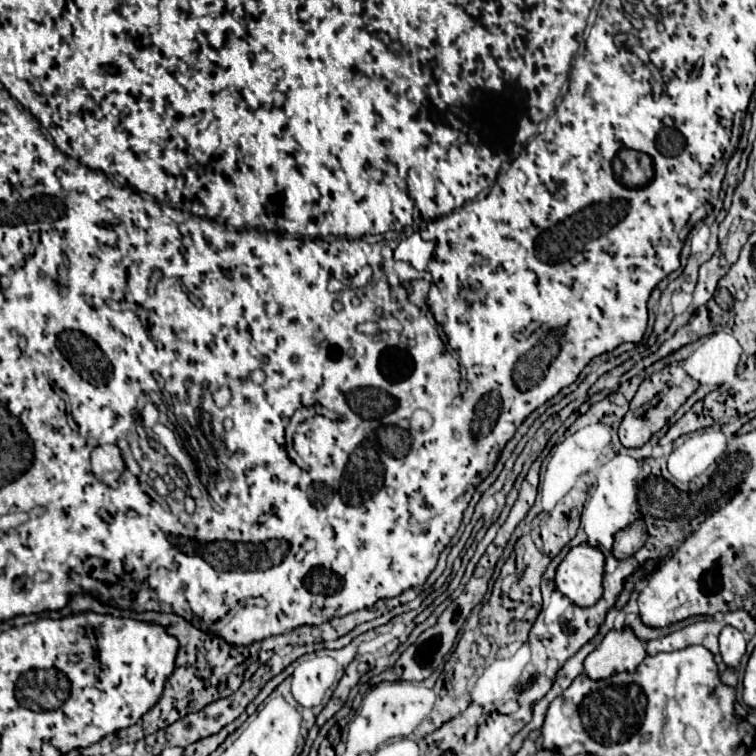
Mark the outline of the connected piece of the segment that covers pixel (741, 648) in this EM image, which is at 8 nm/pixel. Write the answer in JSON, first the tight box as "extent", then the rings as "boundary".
{"extent":[719,627,745,669],"boundary":[[[723,627],[721,635],[719,635],[719,647],[721,647],[721,657],[723,663],[729,669],[737,669],[741,663],[741,657],[745,655],[745,637],[741,631],[737,631],[735,627]]]}

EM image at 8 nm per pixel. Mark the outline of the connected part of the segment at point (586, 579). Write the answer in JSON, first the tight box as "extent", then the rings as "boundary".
{"extent":[555,545,605,607],"boundary":[[[591,545],[573,547],[557,567],[555,585],[573,603],[587,607],[599,601],[605,555]]]}

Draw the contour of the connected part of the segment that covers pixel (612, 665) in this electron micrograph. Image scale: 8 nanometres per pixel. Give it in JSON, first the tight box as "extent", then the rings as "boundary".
{"extent":[585,627,645,679],"boundary":[[[623,627],[621,631],[611,629],[601,645],[585,659],[585,671],[591,679],[605,679],[619,671],[633,673],[645,657],[645,641],[629,627]]]}

